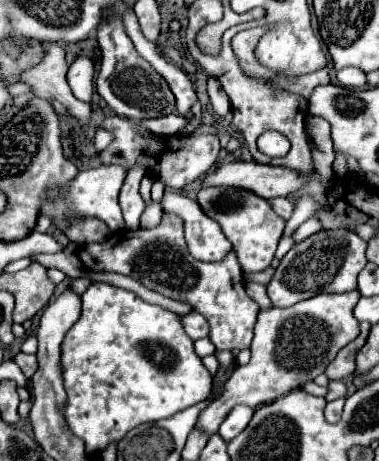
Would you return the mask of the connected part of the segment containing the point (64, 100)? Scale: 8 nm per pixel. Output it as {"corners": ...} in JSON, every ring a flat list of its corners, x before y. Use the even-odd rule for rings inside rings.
{"corners":[[52,45,48,49,48,55,44,57,44,61,36,67,32,67,30,71,24,71,20,75,22,83,28,83,34,87,36,95,42,97,42,99,58,99,66,109,68,113,80,121,82,129,88,127,90,123,90,105,78,101,68,83,66,83,66,71,68,71,68,65,66,65,66,59,64,59,64,49,60,45]]}

